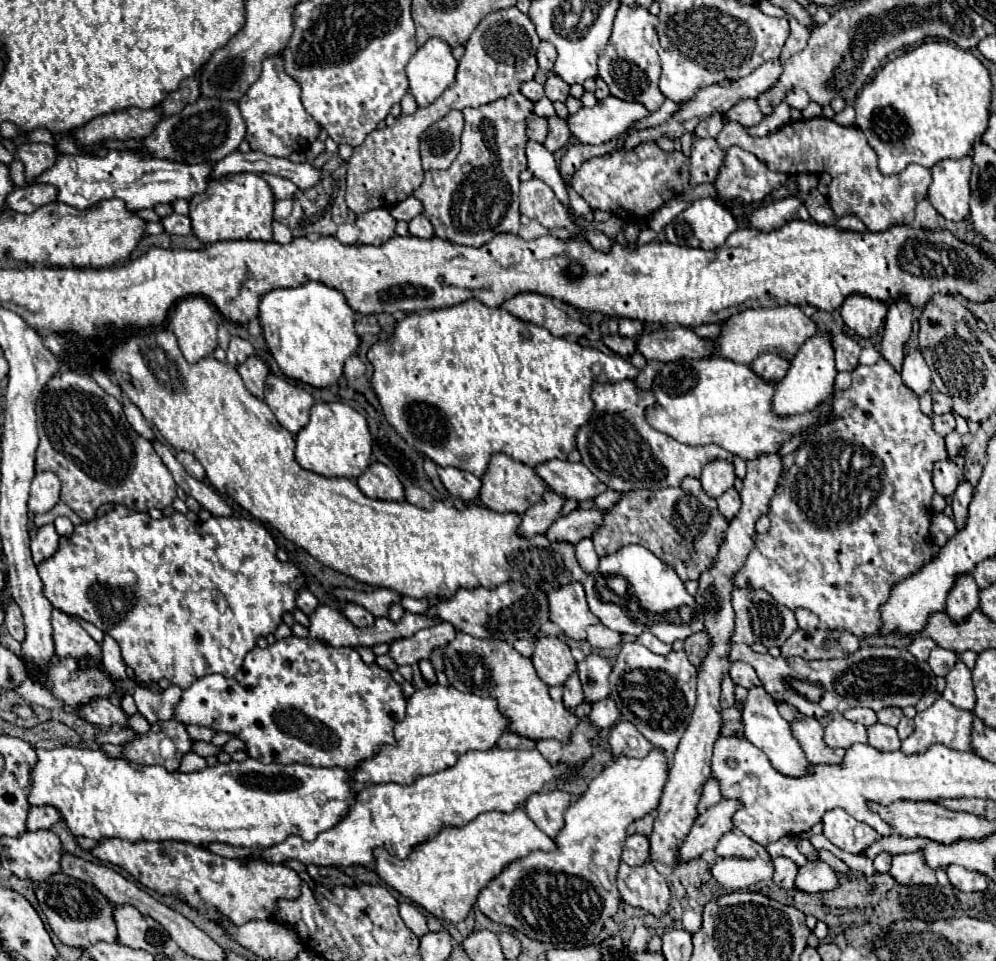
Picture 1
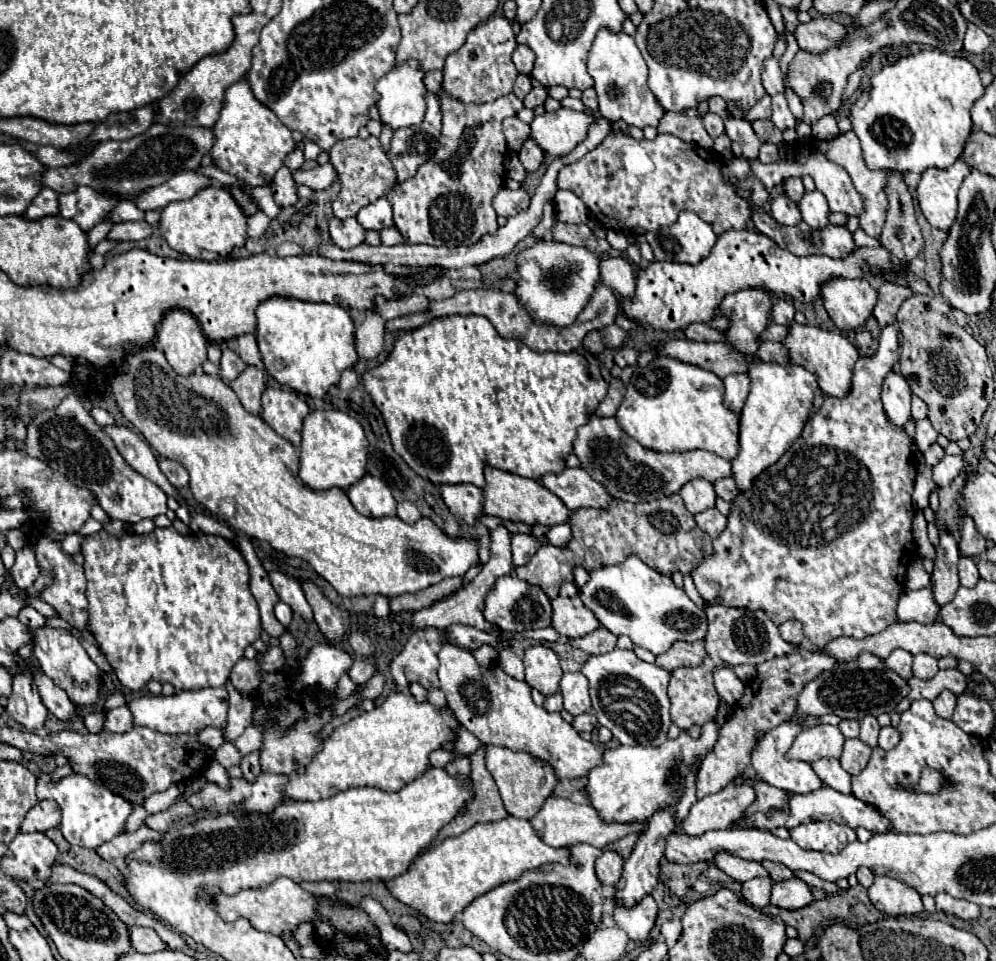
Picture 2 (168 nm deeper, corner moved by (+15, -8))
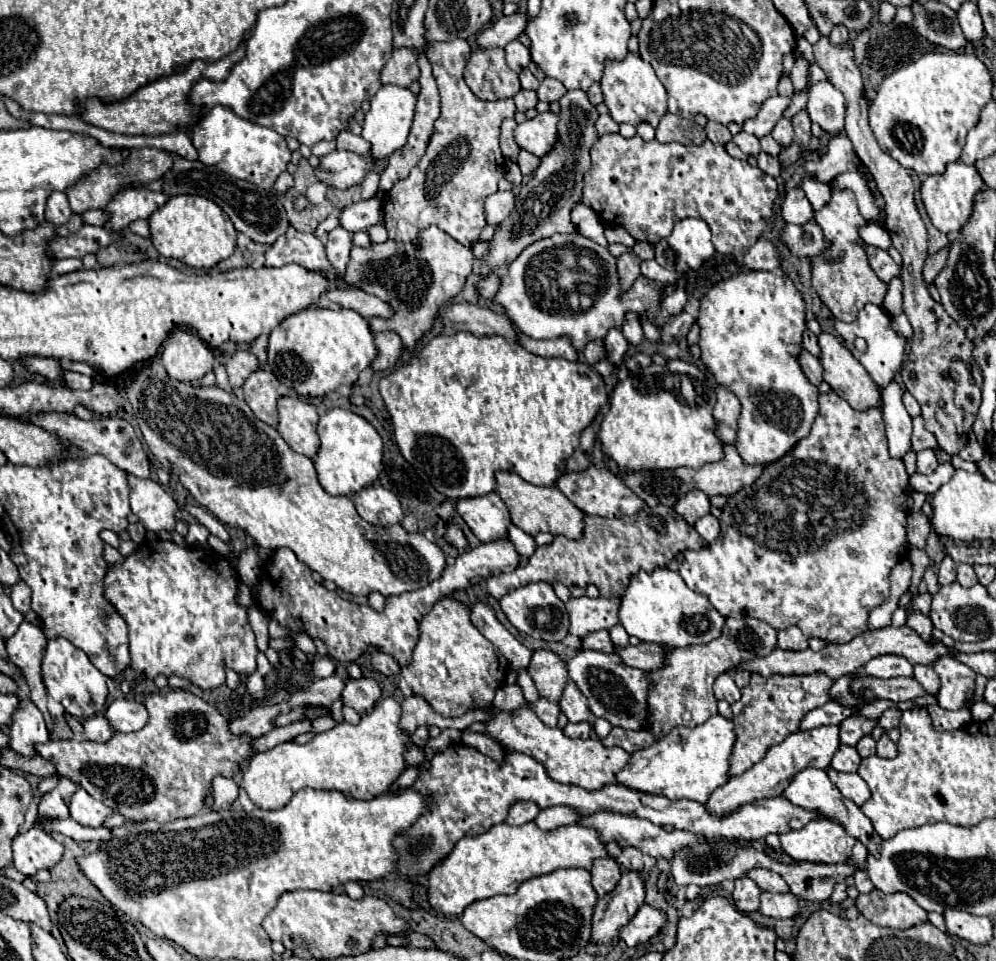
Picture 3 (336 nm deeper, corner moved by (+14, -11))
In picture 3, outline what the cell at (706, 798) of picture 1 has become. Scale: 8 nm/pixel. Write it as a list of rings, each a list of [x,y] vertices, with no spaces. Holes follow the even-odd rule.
[[[751,675],[751,683],[747,687],[741,689],[741,699],[737,703],[733,703],[733,723],[735,723],[735,731],[737,731],[737,743],[733,749],[733,755],[729,759],[729,775],[741,775],[745,773],[749,767],[753,767],[755,763],[759,763],[765,753],[769,751],[769,747],[781,743],[789,733],[795,733],[801,725],[801,719],[811,711],[817,709],[821,705],[825,705],[829,701],[829,689],[831,689],[833,681],[823,675],[771,675],[771,677],[761,677],[761,675]]]

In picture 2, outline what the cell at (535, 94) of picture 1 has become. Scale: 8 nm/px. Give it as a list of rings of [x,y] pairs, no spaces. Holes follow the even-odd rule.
[[[520,74],[518,78],[516,78],[516,84],[514,84],[514,94],[522,100],[528,92],[532,90],[532,84],[530,84],[530,76],[526,76],[526,74]]]

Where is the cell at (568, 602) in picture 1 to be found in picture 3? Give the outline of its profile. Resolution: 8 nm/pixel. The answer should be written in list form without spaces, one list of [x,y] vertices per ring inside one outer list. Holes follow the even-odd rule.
[[[571,597],[567,603],[571,627],[569,633],[577,637],[587,637],[599,629],[611,629],[619,623],[619,605],[621,597]]]

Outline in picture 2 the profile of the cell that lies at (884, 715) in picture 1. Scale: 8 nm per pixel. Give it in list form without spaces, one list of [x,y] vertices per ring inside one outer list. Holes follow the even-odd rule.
[[[864,716],[864,720],[860,720],[860,740],[862,742],[876,748],[878,746],[878,732],[880,732],[880,724],[874,716]]]

